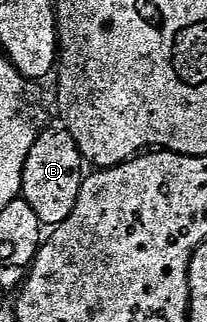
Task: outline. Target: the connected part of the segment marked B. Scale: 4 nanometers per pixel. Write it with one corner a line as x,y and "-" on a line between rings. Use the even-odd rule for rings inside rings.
66,129
59,131
40,130
35,143
29,149
23,166
23,189
21,198
33,213
37,213
40,224
58,225
66,221
79,196
85,178
85,160
77,149
73,137

